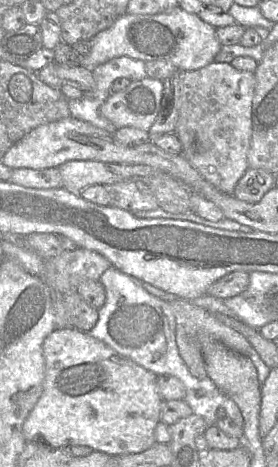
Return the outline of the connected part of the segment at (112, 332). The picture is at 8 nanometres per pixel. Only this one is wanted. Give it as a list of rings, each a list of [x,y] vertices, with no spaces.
[[[112,266],[103,272],[99,282],[105,288],[106,301],[98,309],[96,325],[87,333],[157,376],[169,374],[179,378],[187,390],[184,400],[193,414],[203,417],[209,426],[216,425],[218,408],[224,408],[227,417],[243,426],[244,418],[238,405],[210,377],[202,380],[194,377],[181,358],[175,337],[175,316],[169,304],[178,297],[130,277]]]

